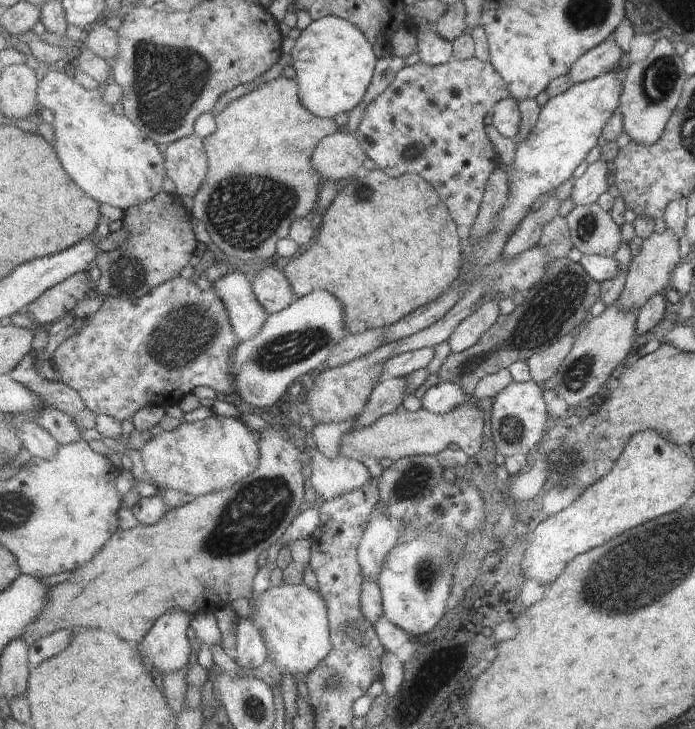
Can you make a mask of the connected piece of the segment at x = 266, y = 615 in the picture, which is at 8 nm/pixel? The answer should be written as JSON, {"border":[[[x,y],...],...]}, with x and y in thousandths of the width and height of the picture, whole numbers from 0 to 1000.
{"border":[[[443,801],[432,802],[401,802],[394,807],[388,804],[381,812],[374,816],[363,831],[363,840],[354,846],[355,850],[364,850],[381,878],[381,883],[386,886],[386,898],[393,905],[396,916],[404,927],[416,926],[426,937],[429,934],[440,934],[442,929],[466,903],[473,900],[473,896],[479,892],[479,881],[475,867],[475,853],[472,846],[472,827],[466,822],[466,818],[445,807]]]}

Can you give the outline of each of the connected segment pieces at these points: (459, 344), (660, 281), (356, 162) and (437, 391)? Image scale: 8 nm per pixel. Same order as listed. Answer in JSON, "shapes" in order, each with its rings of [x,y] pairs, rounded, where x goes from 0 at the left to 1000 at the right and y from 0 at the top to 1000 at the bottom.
{"shapes":[[[[698,412],[698,417],[692,417],[692,422],[671,436],[647,461],[645,471],[650,483],[669,483],[683,475],[698,455],[715,444],[719,433],[718,412]]],[[[957,313],[954,318],[941,318],[924,329],[922,337],[904,362],[899,387],[888,417],[896,425],[908,425],[908,428],[918,427],[937,406],[955,401],[964,394],[964,376],[968,368],[977,359],[977,331],[974,324]]],[[[488,181],[471,187],[456,200],[453,214],[450,214],[450,228],[459,233],[462,244],[468,247],[496,247],[504,241],[517,240],[522,236],[521,228],[528,219],[529,211],[519,203],[511,187],[491,184]]],[[[636,524],[614,535],[604,551],[612,562],[619,562],[626,568],[643,568],[655,562],[658,557],[669,554],[675,546],[676,542],[666,535],[665,528]]]]}

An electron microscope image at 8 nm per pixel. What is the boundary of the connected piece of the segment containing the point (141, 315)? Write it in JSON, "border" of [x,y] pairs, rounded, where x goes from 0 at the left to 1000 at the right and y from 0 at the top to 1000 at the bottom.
{"border":[[[255,380],[203,410],[148,409],[148,420],[128,435],[129,446],[91,468],[73,490],[91,525],[111,535],[138,571],[161,571],[177,579],[216,554],[235,560],[255,556],[262,543],[278,539],[283,531],[306,532],[317,542],[338,540],[335,483],[347,465],[335,453],[322,412],[309,398],[289,398],[279,381]]]}

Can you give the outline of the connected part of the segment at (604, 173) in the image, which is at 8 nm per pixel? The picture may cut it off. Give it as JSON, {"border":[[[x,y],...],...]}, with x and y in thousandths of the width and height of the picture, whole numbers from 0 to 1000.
{"border":[[[866,217],[846,228],[824,255],[822,272],[827,284],[859,280],[865,267],[876,261],[876,225]]]}

